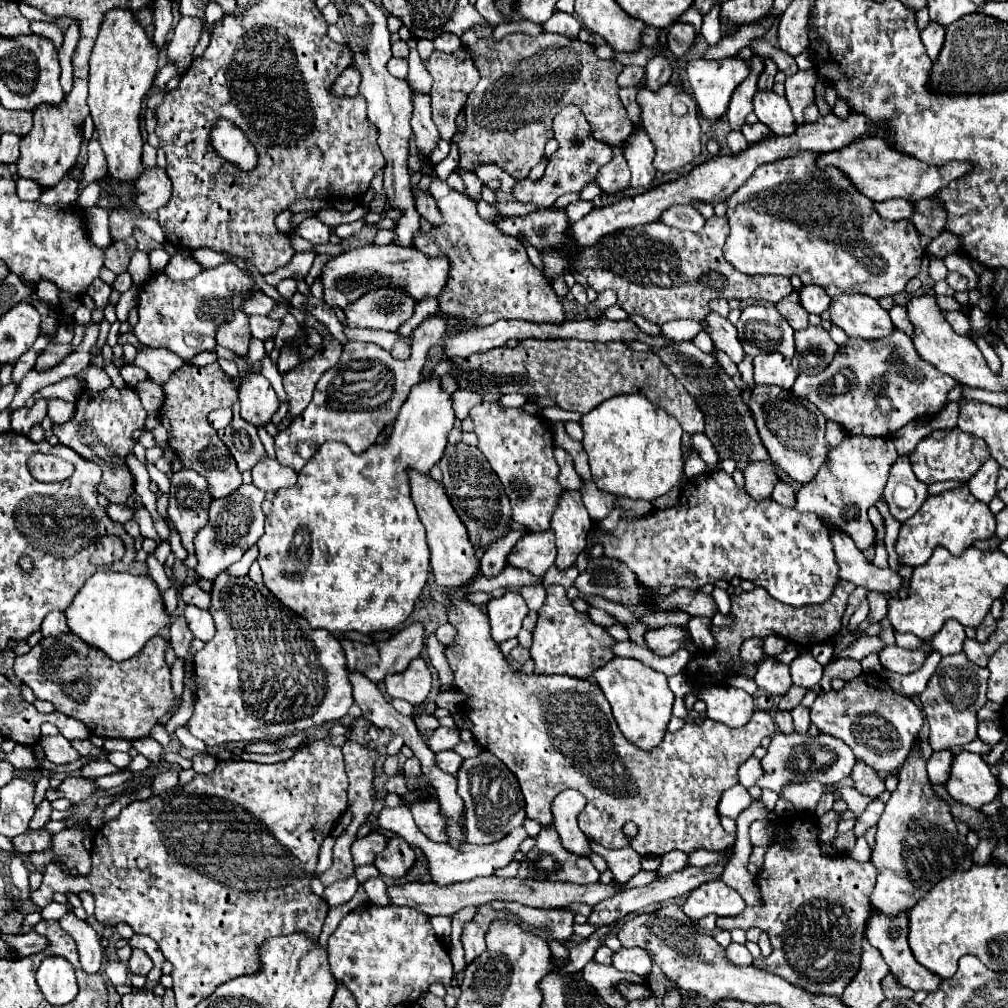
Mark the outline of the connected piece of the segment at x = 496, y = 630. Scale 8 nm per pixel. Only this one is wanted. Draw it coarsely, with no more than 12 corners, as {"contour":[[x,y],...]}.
{"contour":[[518,592],[492,598],[486,610],[498,644],[516,638],[528,606]]}

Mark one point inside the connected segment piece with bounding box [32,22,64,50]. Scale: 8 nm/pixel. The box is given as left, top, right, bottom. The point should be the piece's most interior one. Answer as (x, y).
(51, 31)

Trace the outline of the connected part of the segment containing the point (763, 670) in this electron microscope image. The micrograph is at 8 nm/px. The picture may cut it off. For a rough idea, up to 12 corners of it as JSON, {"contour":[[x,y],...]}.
{"contour":[[764,660],[754,676],[758,688],[772,696],[792,686],[790,668]]}

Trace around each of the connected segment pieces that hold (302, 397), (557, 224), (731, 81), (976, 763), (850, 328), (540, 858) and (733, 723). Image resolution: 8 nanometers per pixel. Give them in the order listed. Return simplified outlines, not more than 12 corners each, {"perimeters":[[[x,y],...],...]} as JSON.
{"perimeters":[[[324,338],[324,352],[284,374],[290,412],[308,406],[316,382],[336,366],[340,344]],[[536,210],[496,220],[510,236],[538,250],[568,244],[564,210]],[[738,56],[686,62],[700,116],[722,120],[748,64]],[[980,754],[954,756],[946,788],[978,810],[1002,786]],[[840,294],[832,324],[850,338],[876,340],[894,330],[888,312],[866,294]],[[542,828],[518,878],[592,884],[600,874]],[[702,686],[712,720],[740,728],[752,718],[754,698],[730,686]]]}

